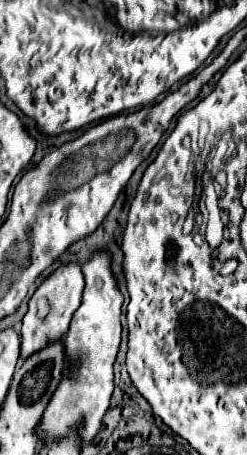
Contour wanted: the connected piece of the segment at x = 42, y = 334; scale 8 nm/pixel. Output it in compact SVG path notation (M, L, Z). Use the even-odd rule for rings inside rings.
M67 262L59 266L51 276L47 276L41 282L41 286L35 290L35 294L29 300L29 310L23 318L21 358L27 358L27 354L33 354L35 350L41 350L47 342L55 342L67 334L69 322L81 304L83 288L85 288L85 280L79 262Z

